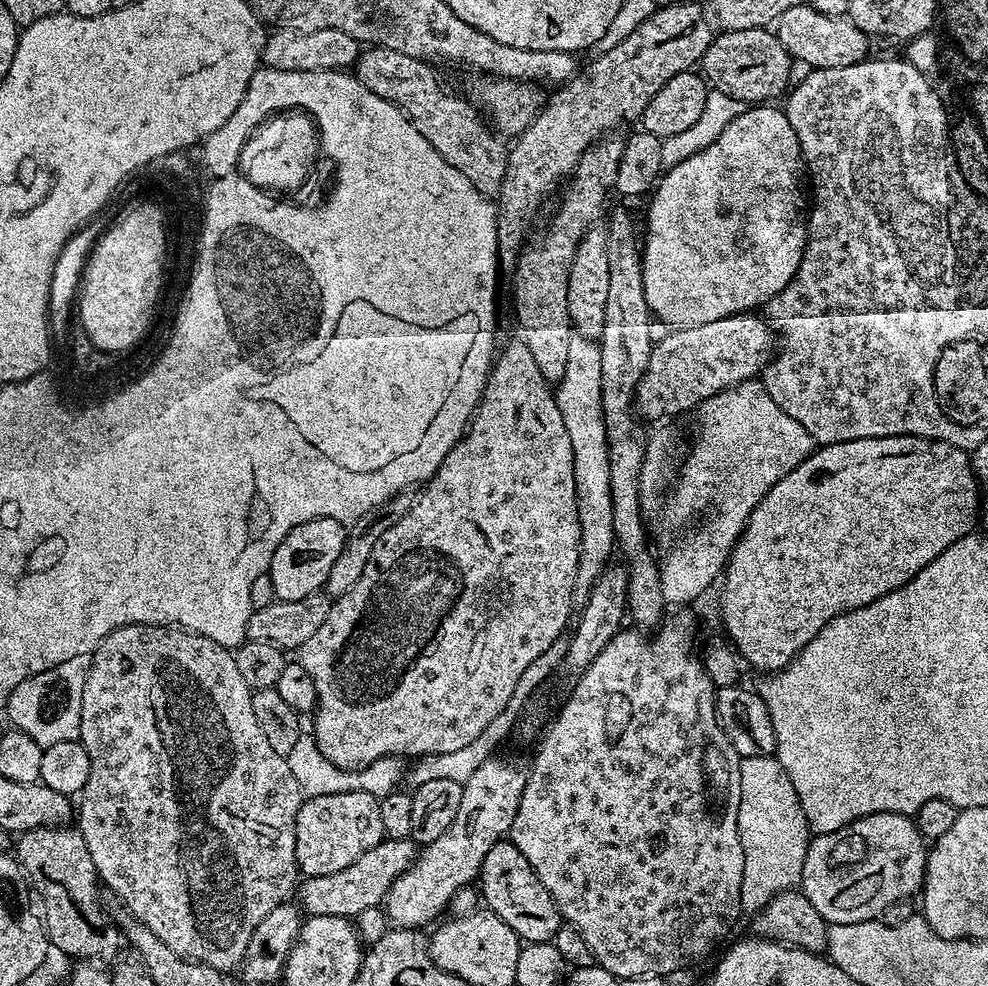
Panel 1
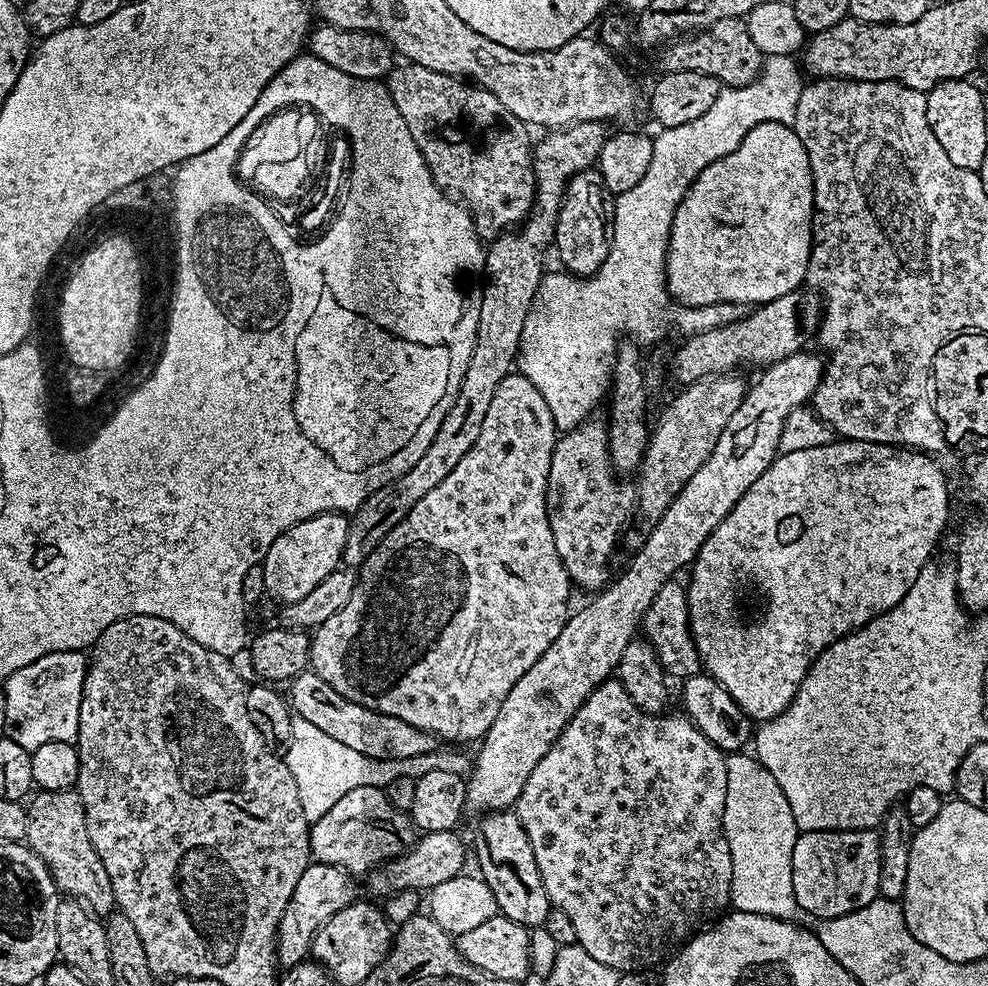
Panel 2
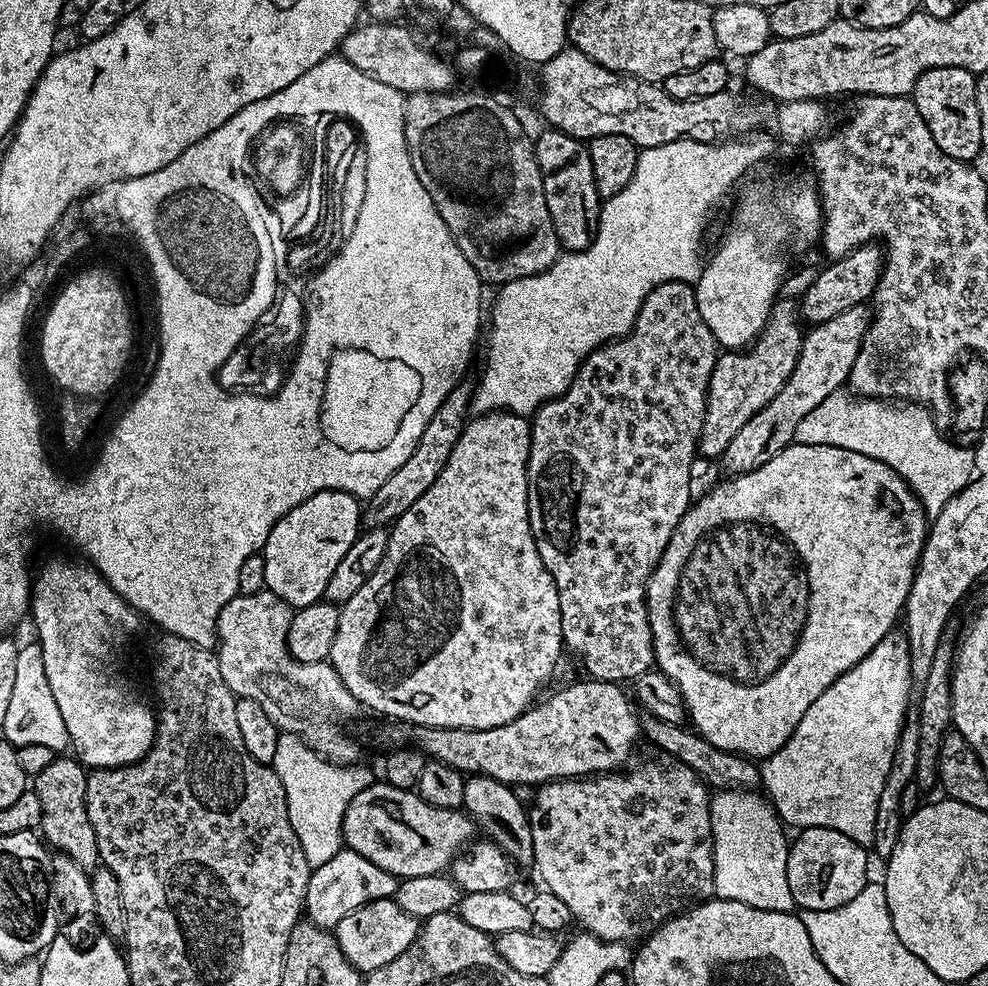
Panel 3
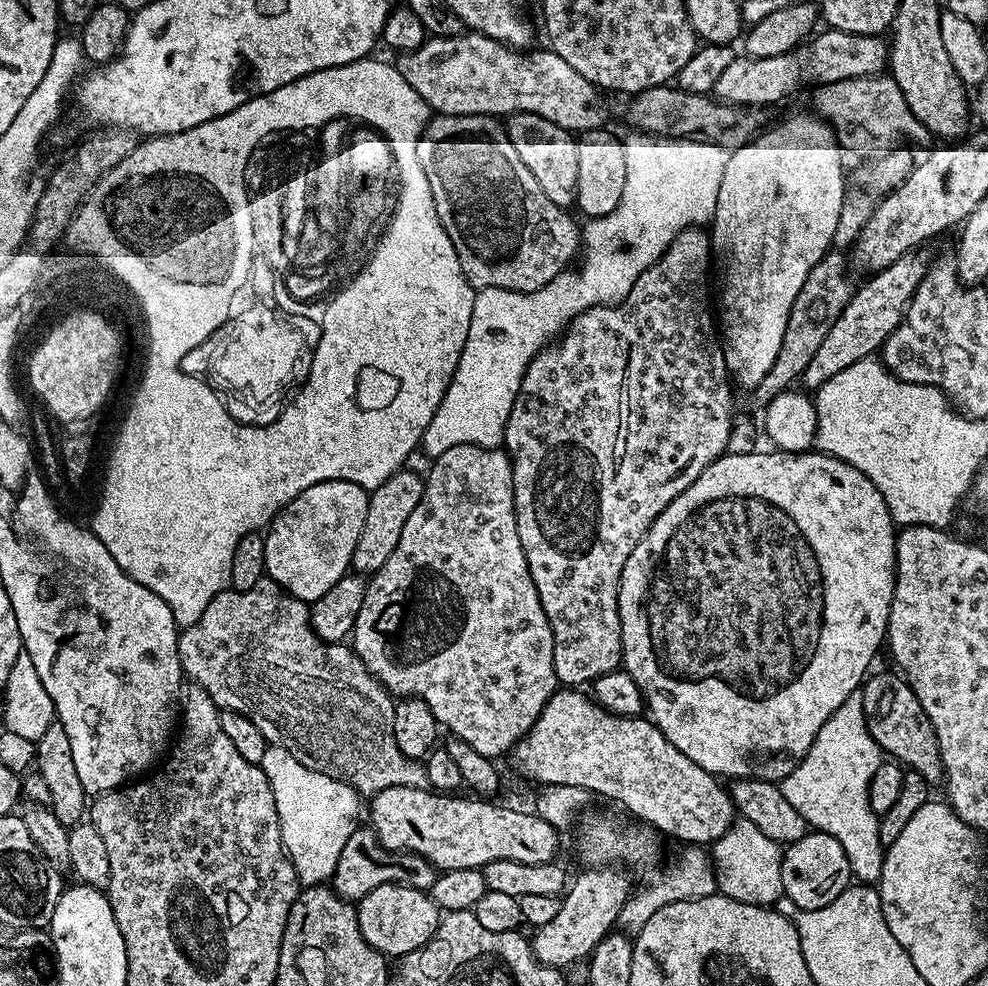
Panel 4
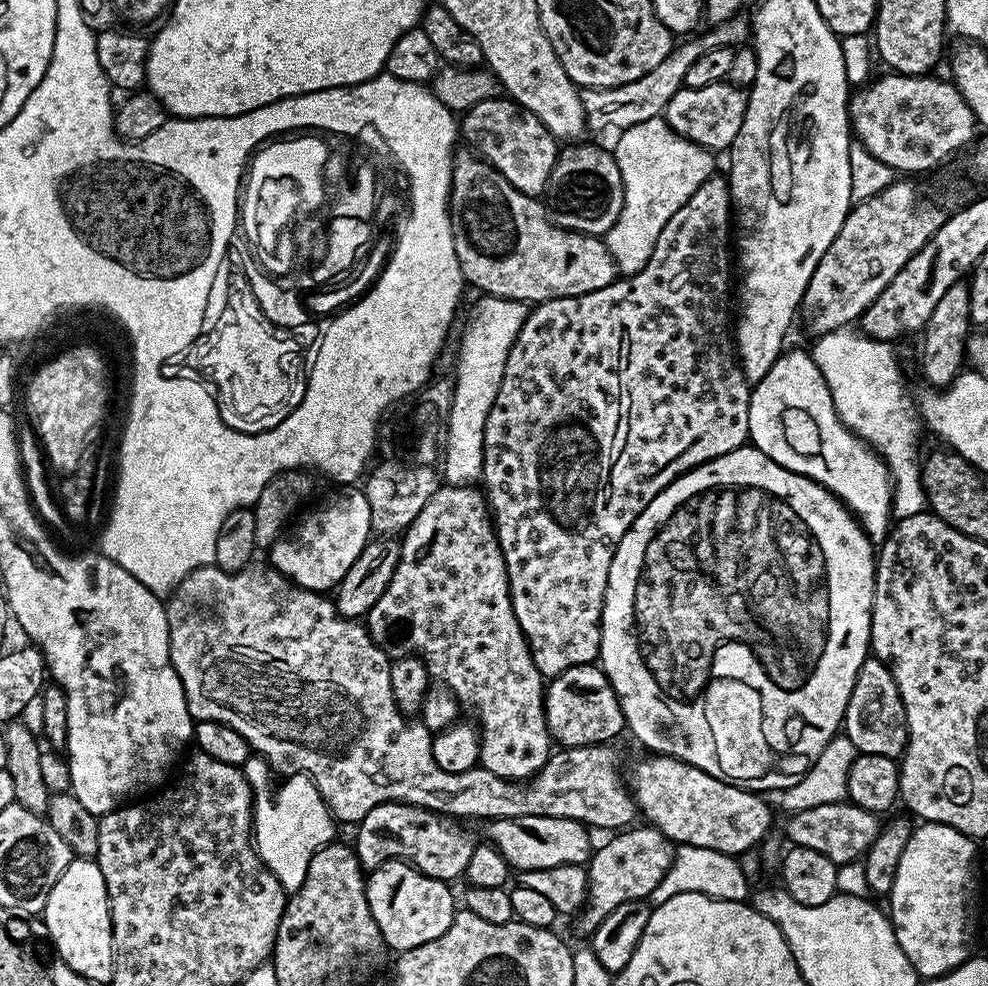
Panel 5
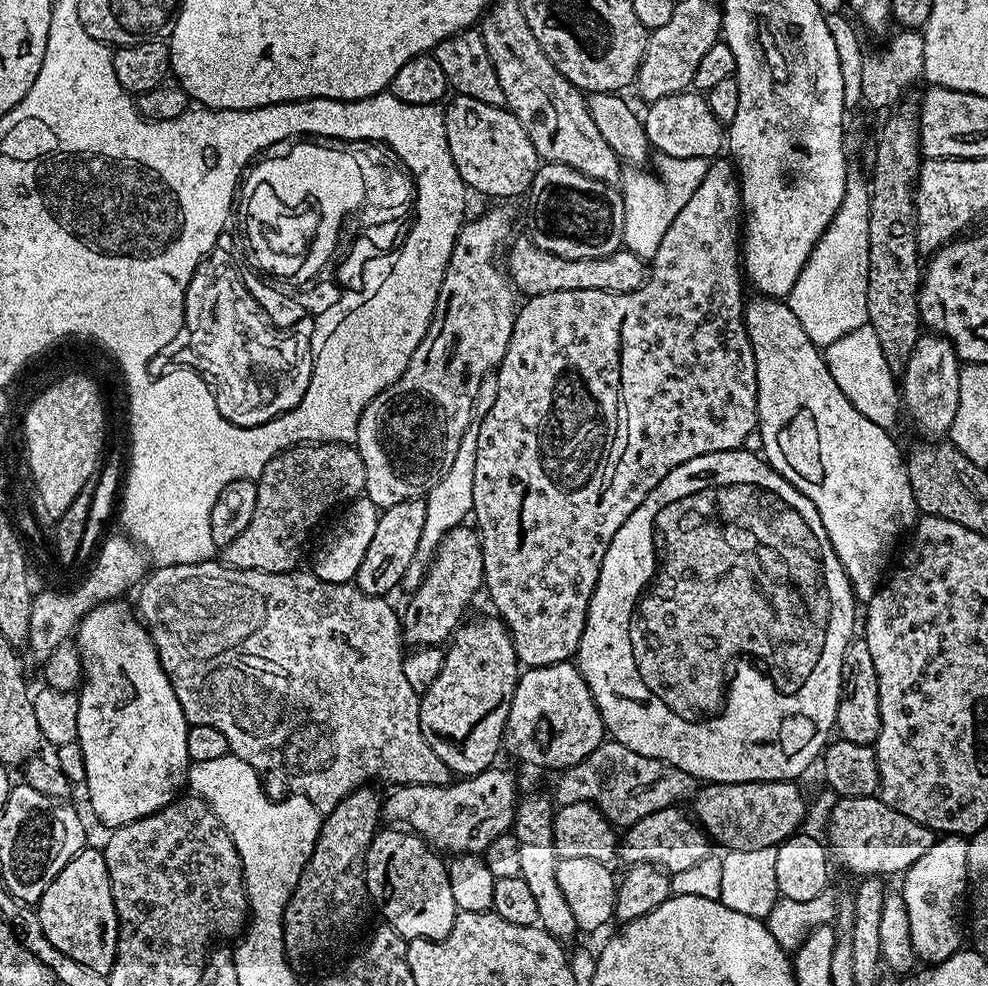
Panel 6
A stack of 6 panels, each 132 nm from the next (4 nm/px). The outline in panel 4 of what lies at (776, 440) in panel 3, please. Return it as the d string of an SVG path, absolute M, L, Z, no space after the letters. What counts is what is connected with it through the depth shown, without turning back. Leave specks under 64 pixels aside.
M924 250L907 252L894 266L886 266L886 270L871 273L864 284L864 288L857 287L853 291L850 302L838 314L838 322L830 326L830 334L826 334L826 339L822 341L822 346L818 346L818 354L806 366L802 377L802 384L805 389L815 390L821 388L830 378L846 366L854 366L854 362L867 360L873 354L879 353L883 349L886 338L904 320L904 311L914 298L922 278L928 272L930 257Z

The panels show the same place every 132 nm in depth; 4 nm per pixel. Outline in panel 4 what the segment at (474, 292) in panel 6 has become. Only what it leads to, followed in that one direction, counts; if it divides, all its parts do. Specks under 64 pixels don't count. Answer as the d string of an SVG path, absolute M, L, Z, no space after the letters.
M401 470L394 473L382 486L371 489L366 510L366 522L362 522L362 534L358 534L358 546L354 546L351 571L356 574L371 574L386 566L386 558L394 554L398 538L402 538L402 526L406 518L414 514L414 506L424 493L424 476L421 473Z

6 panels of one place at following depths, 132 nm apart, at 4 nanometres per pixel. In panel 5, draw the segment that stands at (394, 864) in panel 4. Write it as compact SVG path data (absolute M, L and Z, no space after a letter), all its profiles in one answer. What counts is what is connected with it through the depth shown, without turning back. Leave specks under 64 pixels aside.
M391 800L382 806L374 806L366 818L362 818L355 829L356 840L354 847L356 857L361 869L371 870L382 866L387 860L406 860L413 864L422 874L430 878L438 878L445 882L460 880L464 875L466 866L472 857L472 851L477 846L477 841L464 828L459 828L457 821L452 818L445 819L439 812L431 812L429 808L423 808L417 804L403 804L401 800Z

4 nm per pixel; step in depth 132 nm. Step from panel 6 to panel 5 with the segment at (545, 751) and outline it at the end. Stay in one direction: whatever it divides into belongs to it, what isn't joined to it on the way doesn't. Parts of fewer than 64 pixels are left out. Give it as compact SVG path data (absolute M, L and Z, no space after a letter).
M595 663L567 668L562 674L551 677L547 681L544 693L544 713L548 723L548 732L561 749L581 748L591 744L607 744L615 741L615 736L620 731L623 733L626 728L622 706L610 686L606 674Z

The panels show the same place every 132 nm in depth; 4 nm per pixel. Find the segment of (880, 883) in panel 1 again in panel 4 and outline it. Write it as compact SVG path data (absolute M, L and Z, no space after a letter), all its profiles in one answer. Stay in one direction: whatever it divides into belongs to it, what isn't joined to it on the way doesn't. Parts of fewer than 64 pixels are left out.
M815 830L798 838L798 842L787 845L783 849L780 865L784 896L792 903L793 908L801 908L804 912L830 906L830 902L834 902L838 894L849 891L848 880L853 879L846 850L842 850L838 838Z

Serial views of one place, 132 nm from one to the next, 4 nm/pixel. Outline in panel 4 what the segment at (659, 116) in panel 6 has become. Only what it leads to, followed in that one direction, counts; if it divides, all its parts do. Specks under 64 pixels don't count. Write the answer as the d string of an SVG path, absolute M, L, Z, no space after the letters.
M824 30L824 33L813 35L811 39L800 45L799 48L795 48L793 52L787 52L786 54L778 54L774 58L754 58L753 56L745 56L743 54L737 55L734 62L730 62L730 66L723 72L718 78L718 84L714 89L714 96L717 100L722 100L726 104L738 104L741 108L758 108L763 109L764 104L776 104L779 100L787 98L791 92L796 91L802 87L803 84L807 86L819 86L821 84L829 84L830 82L838 82L839 80L845 80L846 78L862 78L863 76L878 76L881 75L888 68L888 53L890 51L890 44L887 39L880 36L863 36L862 34L850 34L849 32L837 32L835 30Z

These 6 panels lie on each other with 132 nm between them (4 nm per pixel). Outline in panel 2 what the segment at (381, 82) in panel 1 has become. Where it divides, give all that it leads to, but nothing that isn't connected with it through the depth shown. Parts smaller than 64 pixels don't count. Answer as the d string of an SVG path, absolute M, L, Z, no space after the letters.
M411 62L397 63L386 77L386 87L418 150L424 155L437 186L449 194L460 191L459 199L463 207L468 209L476 225L476 235L481 241L495 240L497 236L515 229L528 217L536 196L536 179L532 173L534 148L531 143L528 145L529 129L518 118L514 118L514 114L510 114L510 110L506 110L506 106L494 98L494 94L475 83Z

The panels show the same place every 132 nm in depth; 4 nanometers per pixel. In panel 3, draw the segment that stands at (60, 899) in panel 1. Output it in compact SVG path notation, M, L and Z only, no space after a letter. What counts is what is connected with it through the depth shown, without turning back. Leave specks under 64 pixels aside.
M53 758L50 766L46 766L46 770L34 777L34 791L38 794L38 802L42 804L39 831L56 852L65 852L67 856L74 858L78 866L91 870L101 863L101 858L98 842L94 838L94 826L90 826L86 810L88 772L79 759L71 759Z

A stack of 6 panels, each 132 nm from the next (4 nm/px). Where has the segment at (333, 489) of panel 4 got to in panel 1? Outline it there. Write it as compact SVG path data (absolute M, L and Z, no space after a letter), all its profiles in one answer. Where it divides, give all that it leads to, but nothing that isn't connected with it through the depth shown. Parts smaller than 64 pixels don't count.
M318 518L302 522L302 526L294 526L294 530L290 530L290 534L286 534L274 550L274 558L266 573L270 582L274 582L277 600L301 600L321 591L334 561L338 559L338 554L342 554L345 535L345 525L334 518Z

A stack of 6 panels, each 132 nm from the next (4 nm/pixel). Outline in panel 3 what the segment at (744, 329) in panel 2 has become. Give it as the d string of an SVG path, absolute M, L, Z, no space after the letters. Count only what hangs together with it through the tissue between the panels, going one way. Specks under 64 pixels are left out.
M876 242L858 246L844 256L835 257L828 265L824 264L810 288L798 300L801 321L805 325L815 326L822 322L830 322L830 318L838 318L838 314L843 314L845 310L854 306L867 305L876 292L883 268L884 252Z

